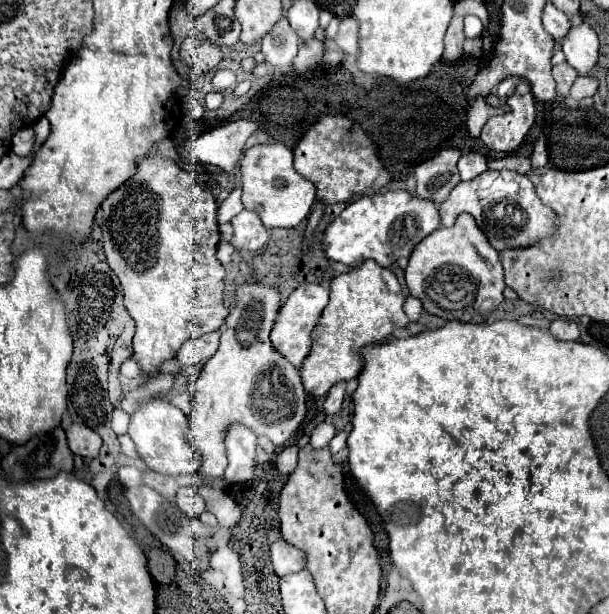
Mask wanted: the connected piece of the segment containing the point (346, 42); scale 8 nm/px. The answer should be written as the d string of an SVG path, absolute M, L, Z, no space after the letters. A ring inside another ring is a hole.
M343 18L341 24L339 24L339 32L335 36L335 44L345 52L345 54L357 54L359 46L357 46L357 40L359 40L359 24L355 18Z

